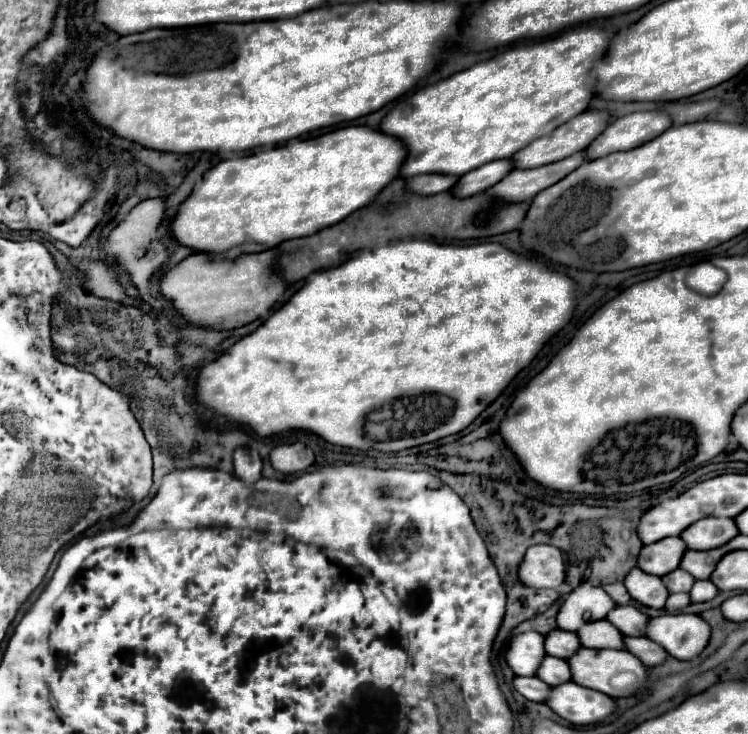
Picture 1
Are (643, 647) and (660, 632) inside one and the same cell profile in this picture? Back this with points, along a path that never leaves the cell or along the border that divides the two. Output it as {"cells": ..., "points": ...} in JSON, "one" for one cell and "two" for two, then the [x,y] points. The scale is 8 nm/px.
{"cells":"two","points":[[644,636],[649,637],[652,641],[658,643],[658,645],[660,645],[660,647],[664,651],[666,651],[666,653],[668,653],[669,656]]}

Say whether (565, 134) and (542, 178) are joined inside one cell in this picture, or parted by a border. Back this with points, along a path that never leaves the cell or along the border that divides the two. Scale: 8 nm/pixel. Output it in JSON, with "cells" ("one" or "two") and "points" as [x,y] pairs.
{"cells":"two","points":[[513,170],[542,168],[544,165],[566,160],[566,157],[574,156],[574,153],[585,152]]}

